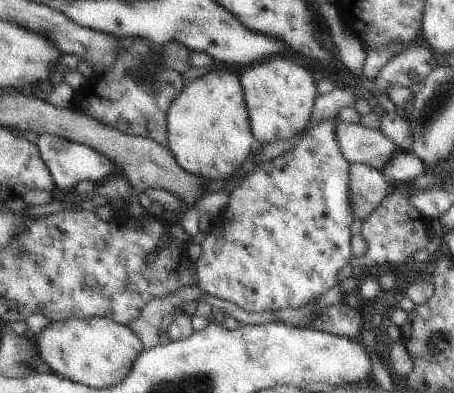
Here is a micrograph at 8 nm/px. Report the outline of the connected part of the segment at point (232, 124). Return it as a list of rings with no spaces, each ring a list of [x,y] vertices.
[[[211,71],[203,77],[192,76],[171,104],[166,122],[168,147],[175,161],[185,171],[205,181],[231,177],[256,146],[240,76],[229,71]]]

